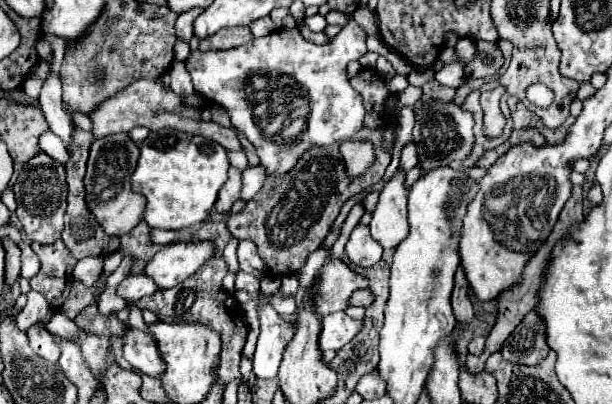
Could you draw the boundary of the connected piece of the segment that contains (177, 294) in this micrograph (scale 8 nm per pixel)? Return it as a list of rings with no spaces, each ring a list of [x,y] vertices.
[[[215,256],[215,276],[209,282],[203,282],[201,270],[199,270],[197,274],[193,274],[191,278],[187,278],[179,286],[169,288],[169,290],[159,290],[155,296],[141,298],[139,302],[135,302],[135,306],[139,310],[147,310],[147,308],[153,310],[161,322],[169,322],[169,324],[203,322],[203,324],[211,326],[213,330],[221,332],[223,348],[221,348],[221,354],[219,354],[221,364],[219,364],[219,370],[217,370],[217,382],[221,382],[221,384],[227,384],[233,378],[241,380],[239,360],[241,360],[241,348],[243,348],[245,338],[247,338],[247,326],[243,322],[243,310],[241,310],[239,302],[235,302],[235,298],[231,294],[225,294],[223,288],[221,288],[225,274],[227,274],[225,258]]]

